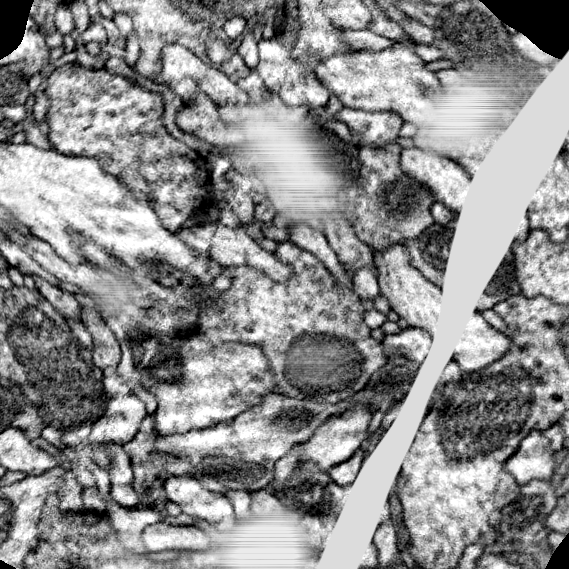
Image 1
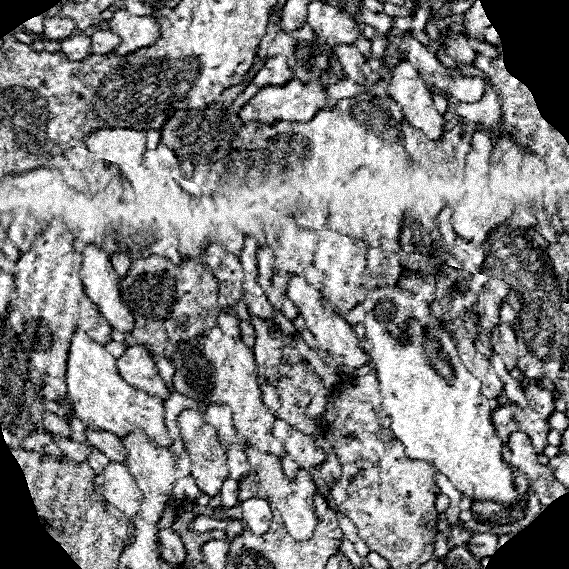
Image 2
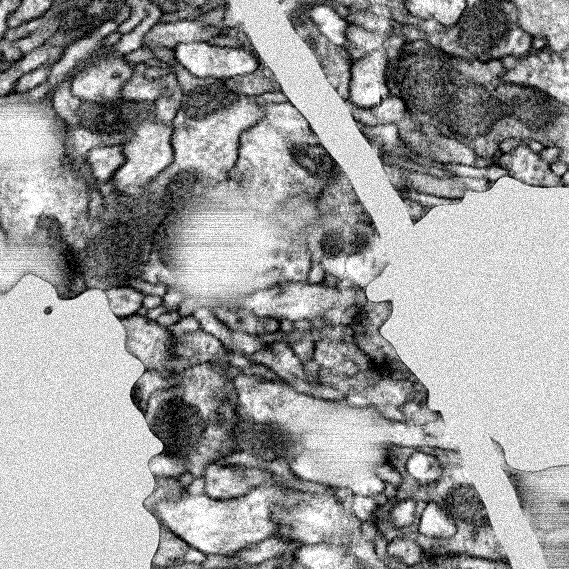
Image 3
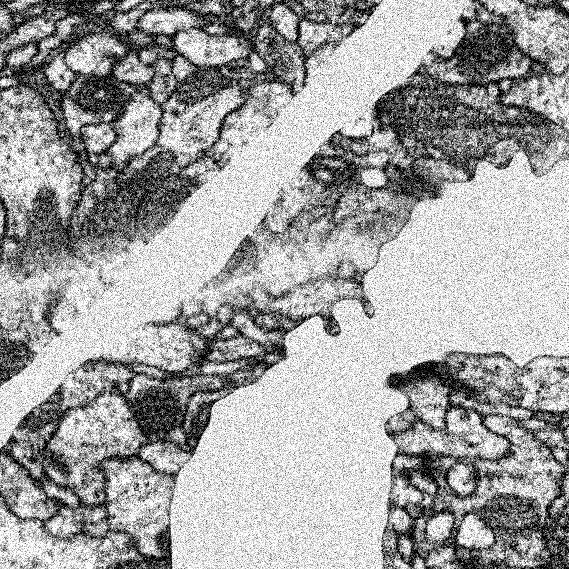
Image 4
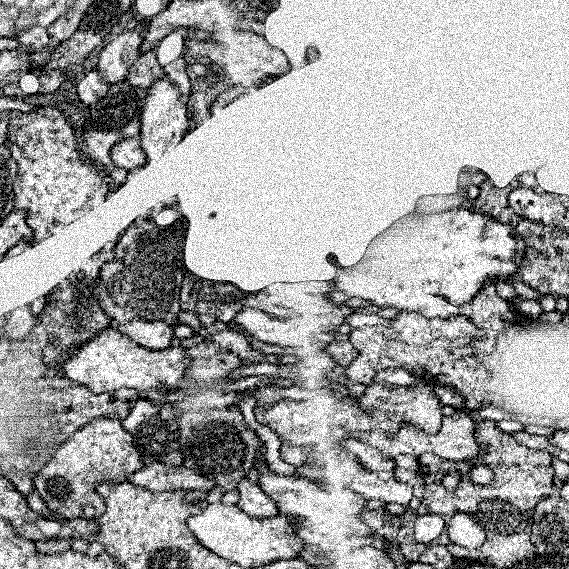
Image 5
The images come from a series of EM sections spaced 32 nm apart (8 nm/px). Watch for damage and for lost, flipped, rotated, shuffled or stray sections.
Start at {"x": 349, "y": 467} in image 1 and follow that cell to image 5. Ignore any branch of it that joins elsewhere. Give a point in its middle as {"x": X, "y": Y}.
{"x": 128, "y": 154}

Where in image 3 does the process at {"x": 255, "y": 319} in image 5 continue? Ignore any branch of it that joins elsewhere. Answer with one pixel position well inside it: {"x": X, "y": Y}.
{"x": 286, "y": 301}

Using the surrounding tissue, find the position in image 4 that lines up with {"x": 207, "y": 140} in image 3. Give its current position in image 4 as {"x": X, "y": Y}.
{"x": 192, "y": 123}

